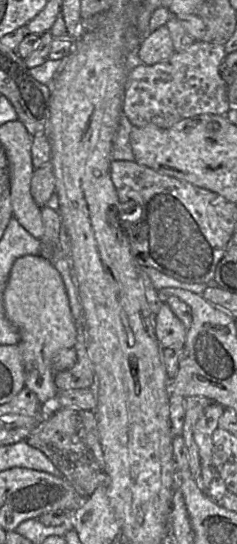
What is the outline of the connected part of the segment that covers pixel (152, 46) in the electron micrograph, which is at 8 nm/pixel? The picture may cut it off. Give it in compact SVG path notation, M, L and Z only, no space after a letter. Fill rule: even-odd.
M161 26L141 41L137 57L142 64L156 64L168 60L175 52L170 32L166 26Z

